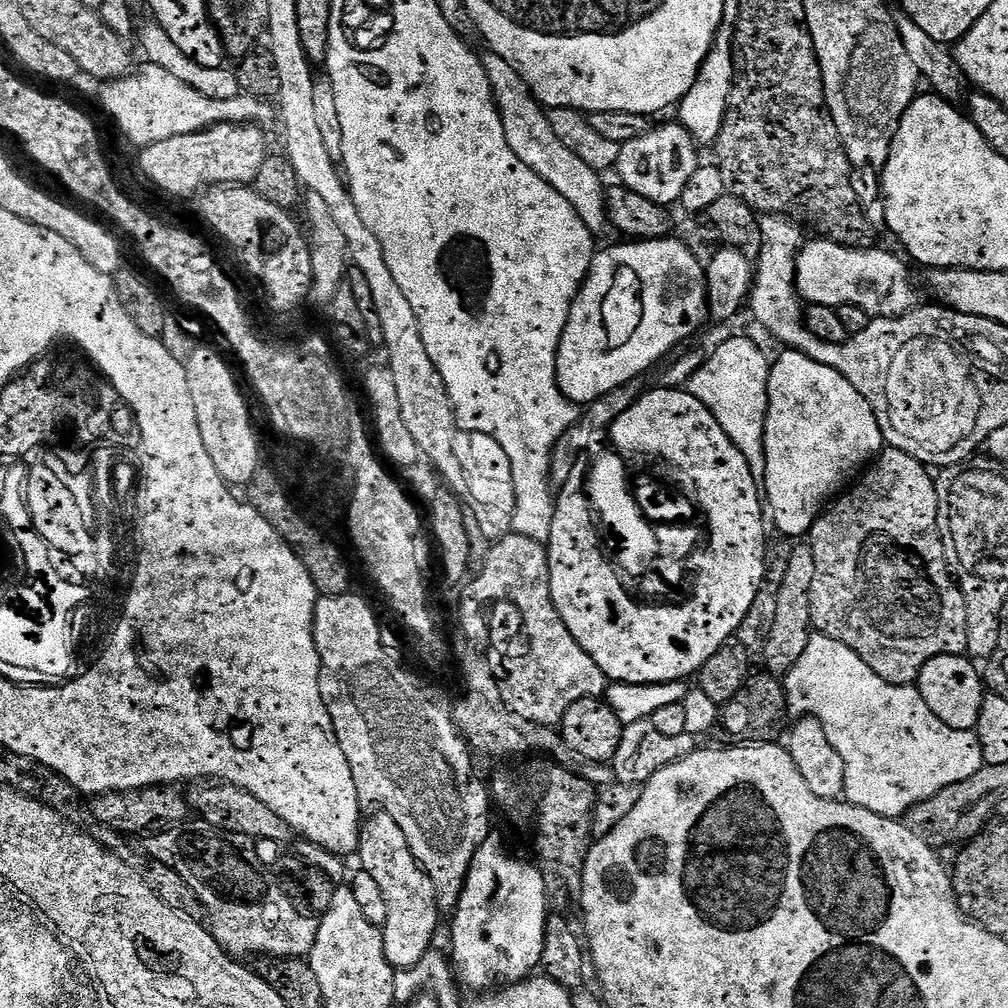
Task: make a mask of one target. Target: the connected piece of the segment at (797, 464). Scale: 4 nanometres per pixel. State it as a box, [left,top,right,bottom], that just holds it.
[762,350,886,538]

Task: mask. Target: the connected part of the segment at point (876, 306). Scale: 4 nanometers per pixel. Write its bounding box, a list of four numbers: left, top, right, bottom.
[796,238,917,318]

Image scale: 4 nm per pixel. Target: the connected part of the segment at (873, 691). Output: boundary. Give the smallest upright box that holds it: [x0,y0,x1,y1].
[786,634,985,818]

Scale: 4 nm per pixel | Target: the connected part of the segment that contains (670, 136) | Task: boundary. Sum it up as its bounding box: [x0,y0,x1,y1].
[614,122,702,206]

